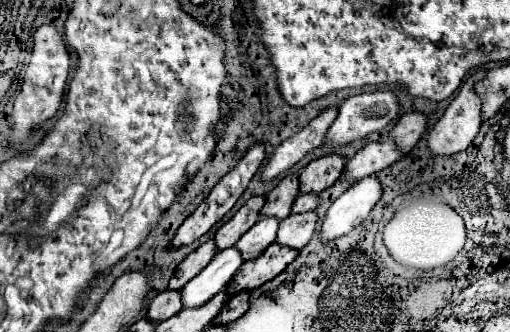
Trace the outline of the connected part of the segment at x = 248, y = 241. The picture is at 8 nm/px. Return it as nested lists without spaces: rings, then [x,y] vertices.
[[[261,216],[255,222],[255,226],[251,230],[247,230],[247,234],[243,234],[239,238],[239,242],[235,244],[239,248],[243,260],[255,260],[255,258],[259,258],[275,242],[277,226],[279,226],[279,220]]]

